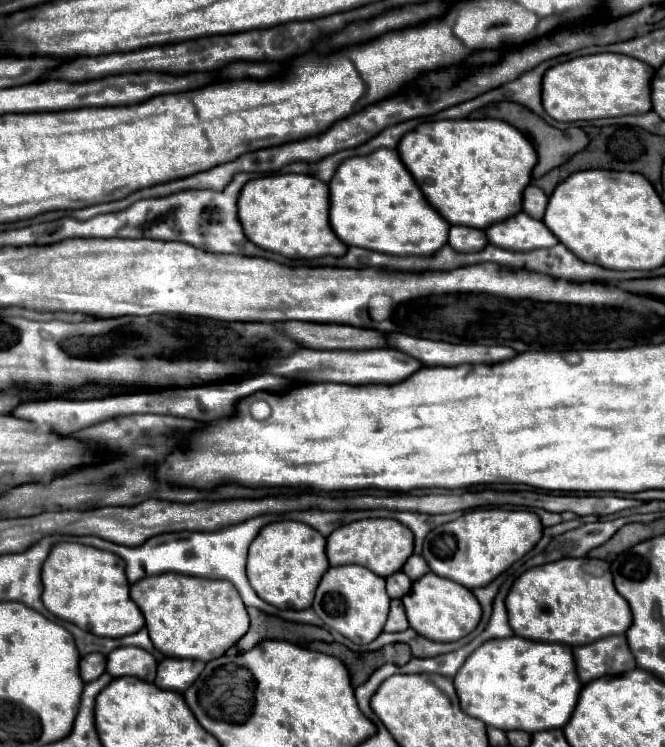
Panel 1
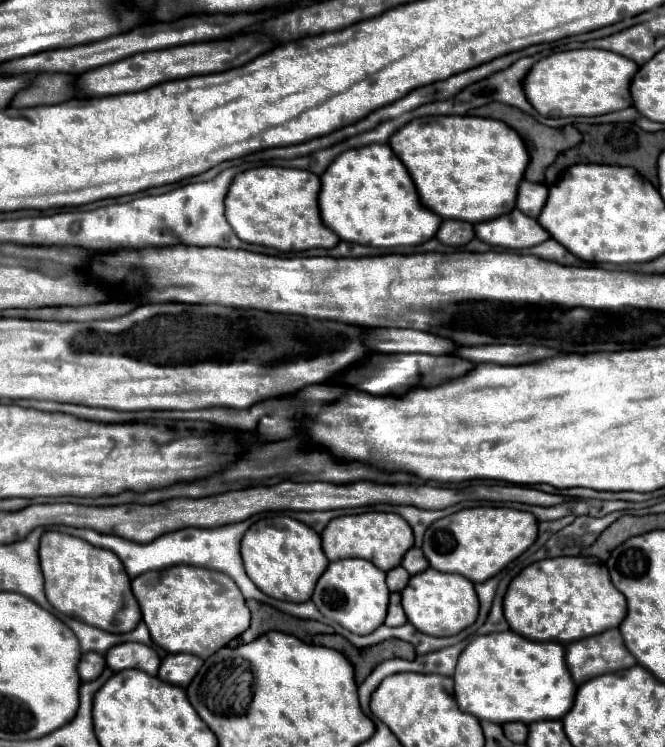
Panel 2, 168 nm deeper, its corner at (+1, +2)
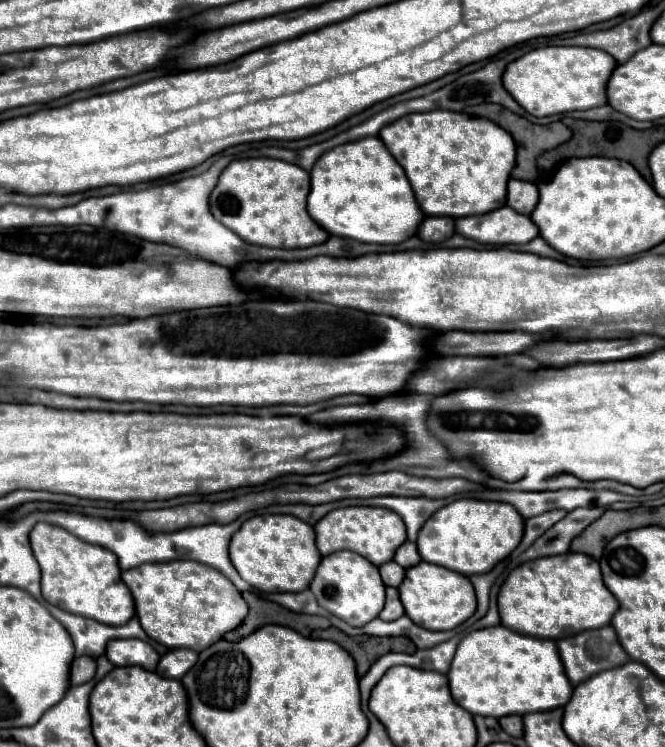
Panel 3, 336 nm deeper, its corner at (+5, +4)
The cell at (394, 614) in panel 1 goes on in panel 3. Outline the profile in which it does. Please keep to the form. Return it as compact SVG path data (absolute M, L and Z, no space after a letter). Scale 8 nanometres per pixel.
M386 587L386 605L384 605L384 609L380 611L380 619L384 619L384 621L394 621L394 619L398 619L398 617L402 617L404 615L404 607L402 607L402 603L400 603L400 597L398 597L398 589L394 589L394 587Z

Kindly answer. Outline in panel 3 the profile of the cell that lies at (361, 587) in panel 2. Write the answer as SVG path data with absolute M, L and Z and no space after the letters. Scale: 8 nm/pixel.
M336 551L328 557L324 557L318 565L318 571L310 583L312 593L316 595L318 603L328 609L332 615L344 619L352 627L362 627L374 617L384 607L384 583L380 579L378 567L374 567L368 559L362 555L356 555L352 551Z

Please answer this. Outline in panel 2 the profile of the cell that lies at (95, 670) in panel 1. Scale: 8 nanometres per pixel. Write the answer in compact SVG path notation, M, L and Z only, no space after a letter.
M84 653L82 659L80 659L80 665L78 665L78 673L80 673L82 681L94 681L102 673L104 667L106 667L104 655L100 655L100 653Z

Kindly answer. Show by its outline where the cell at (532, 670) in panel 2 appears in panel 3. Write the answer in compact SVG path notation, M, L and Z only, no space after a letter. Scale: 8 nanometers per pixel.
M504 625L468 633L456 649L448 681L452 697L460 707L466 711L474 709L472 715L488 717L526 715L564 707L574 691L564 675L554 641L520 635Z

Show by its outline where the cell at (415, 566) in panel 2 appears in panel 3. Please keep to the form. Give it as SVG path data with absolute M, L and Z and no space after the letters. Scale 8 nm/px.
M404 541L404 543L396 549L394 561L400 563L404 569L406 569L406 567L414 567L414 565L418 565L418 563L422 561L422 557L420 557L420 553L418 553L418 549L416 549L416 543L412 543L412 541Z

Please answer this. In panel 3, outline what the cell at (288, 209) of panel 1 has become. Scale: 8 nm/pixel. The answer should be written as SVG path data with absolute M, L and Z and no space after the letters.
M258 157L232 161L218 177L214 191L210 193L212 215L246 243L262 247L312 247L328 239L328 233L312 221L306 211L306 197L310 191L310 175L298 165Z

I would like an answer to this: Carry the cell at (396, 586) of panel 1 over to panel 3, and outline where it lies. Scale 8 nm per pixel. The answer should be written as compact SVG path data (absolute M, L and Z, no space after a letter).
M396 561L384 563L384 565L380 565L378 569L380 569L380 575L382 575L384 585L398 587L398 585L404 581L404 569L402 569L402 567L400 567Z

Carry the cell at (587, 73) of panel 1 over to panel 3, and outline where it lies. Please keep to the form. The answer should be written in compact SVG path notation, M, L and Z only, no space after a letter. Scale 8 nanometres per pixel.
M542 47L512 61L502 83L514 101L534 117L548 117L566 111L606 105L606 83L616 61L604 51L586 47Z

